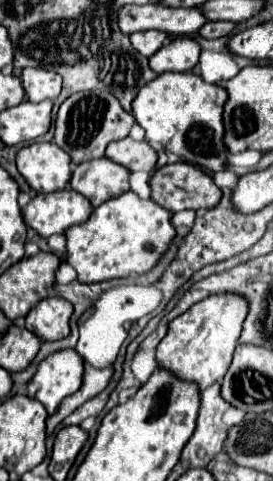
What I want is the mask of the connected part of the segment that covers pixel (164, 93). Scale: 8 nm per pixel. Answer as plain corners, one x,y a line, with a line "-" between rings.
164,72
154,82
142,86
132,102
136,122
146,130
146,140
162,144
166,152
178,154
188,164
216,172
224,170
226,146
222,142
222,106
228,92
216,84
204,82
192,72

